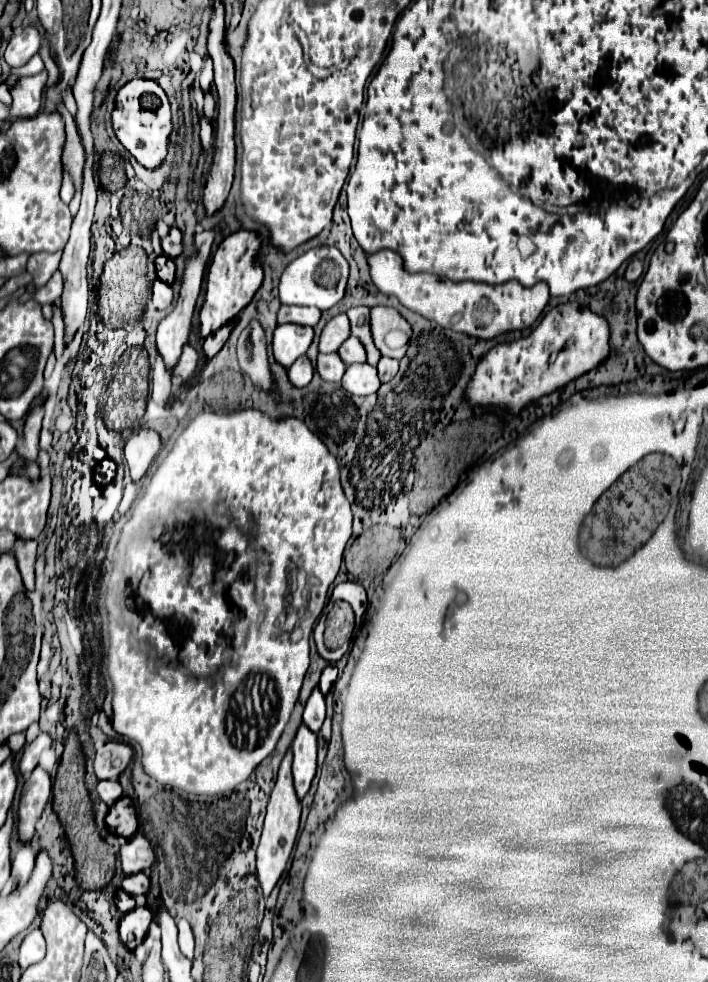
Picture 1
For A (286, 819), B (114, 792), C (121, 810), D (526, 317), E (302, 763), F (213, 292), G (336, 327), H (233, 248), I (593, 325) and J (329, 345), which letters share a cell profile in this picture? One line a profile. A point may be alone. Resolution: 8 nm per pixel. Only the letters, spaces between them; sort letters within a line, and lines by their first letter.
A
B
C
D
E
F H
G J
I

